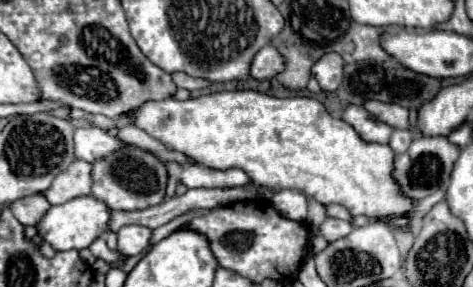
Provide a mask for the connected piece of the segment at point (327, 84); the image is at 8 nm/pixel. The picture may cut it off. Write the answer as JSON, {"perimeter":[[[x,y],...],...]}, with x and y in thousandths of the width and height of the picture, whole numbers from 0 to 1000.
{"perimeter":[[[693,185],[664,226],[660,261],[677,289],[681,317],[710,317],[715,296],[723,289],[723,240],[727,240],[723,199],[715,199],[715,185]]]}

